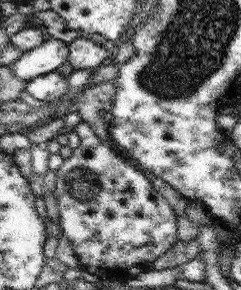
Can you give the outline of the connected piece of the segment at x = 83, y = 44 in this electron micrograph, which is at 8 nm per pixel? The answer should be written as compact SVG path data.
M79 36L68 44L69 56L67 61L71 63L74 71L78 69L98 68L106 64L112 58L112 53L104 48L104 45L95 43L90 36Z

